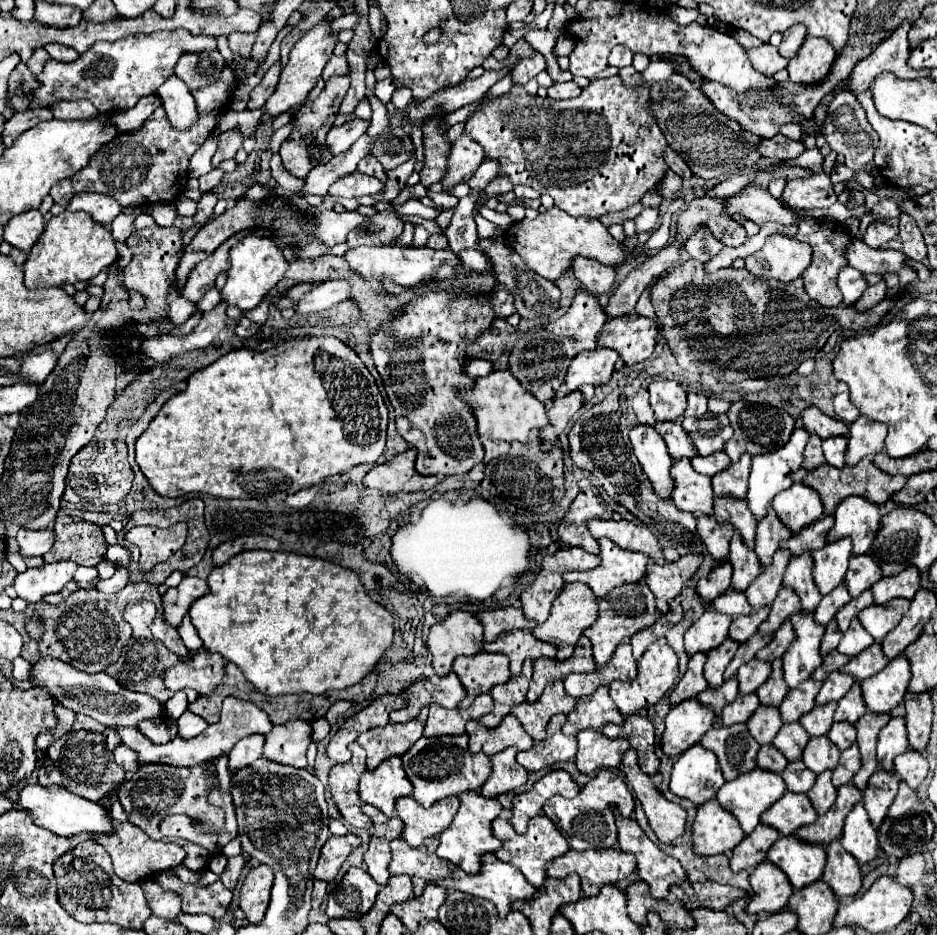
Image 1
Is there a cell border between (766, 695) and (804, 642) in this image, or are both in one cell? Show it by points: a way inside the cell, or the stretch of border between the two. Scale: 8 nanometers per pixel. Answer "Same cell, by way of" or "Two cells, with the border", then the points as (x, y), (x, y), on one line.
Two cells, with the border (782, 657), (783, 677), (785, 678), (785, 681), (787, 682), (789, 689)

